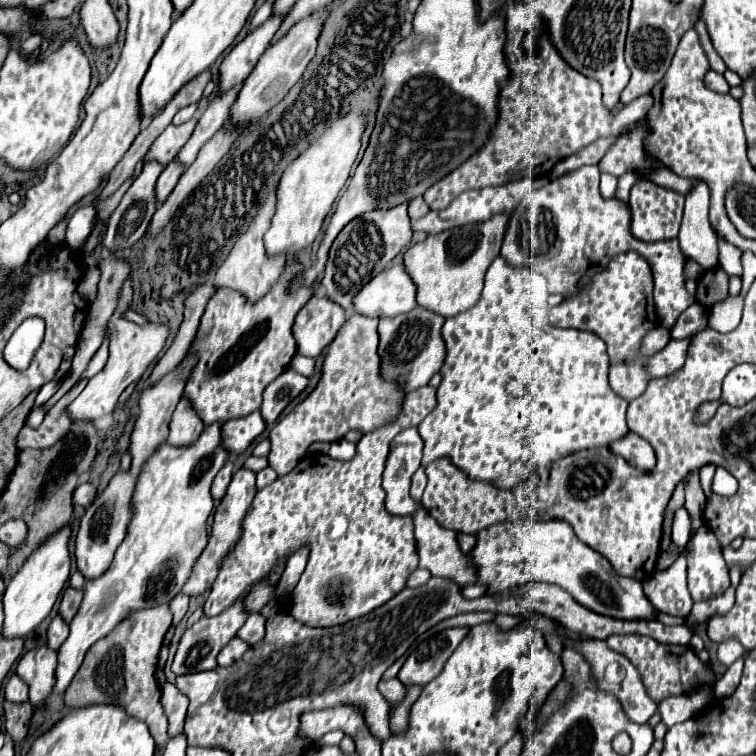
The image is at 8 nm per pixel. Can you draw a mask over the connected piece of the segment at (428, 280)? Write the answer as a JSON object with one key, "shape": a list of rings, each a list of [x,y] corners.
{"shape":[[[495,215],[489,221],[455,227],[437,235],[427,235],[425,241],[411,245],[405,251],[405,271],[417,285],[417,305],[445,319],[471,309],[481,295],[483,277],[491,261],[499,255],[507,215]]]}

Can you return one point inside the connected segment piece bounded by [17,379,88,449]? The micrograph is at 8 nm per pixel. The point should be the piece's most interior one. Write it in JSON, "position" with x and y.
{"position":[56,424]}

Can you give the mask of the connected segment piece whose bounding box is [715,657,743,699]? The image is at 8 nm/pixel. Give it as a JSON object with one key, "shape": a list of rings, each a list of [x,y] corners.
{"shape":[[[743,657],[737,659],[729,669],[727,673],[715,683],[715,697],[721,699],[721,697],[729,697],[737,685],[739,685],[739,679],[741,679],[741,669],[743,669]]]}

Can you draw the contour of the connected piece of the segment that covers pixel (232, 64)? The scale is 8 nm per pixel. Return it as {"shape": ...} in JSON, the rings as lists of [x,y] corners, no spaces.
{"shape":[[[269,17],[261,27],[249,33],[241,43],[237,43],[231,53],[219,65],[219,93],[225,93],[233,85],[239,85],[249,77],[255,63],[259,61],[261,53],[267,49],[271,37],[279,29],[283,17]]]}

